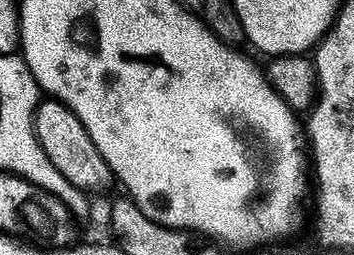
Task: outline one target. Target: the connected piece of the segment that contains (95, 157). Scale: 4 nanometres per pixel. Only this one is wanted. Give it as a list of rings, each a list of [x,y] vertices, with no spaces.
[[[46,97],[39,102],[34,114],[34,132],[40,141],[40,149],[48,153],[48,161],[52,161],[56,170],[65,179],[72,181],[77,190],[85,193],[106,191],[110,183],[115,182],[114,174],[111,173],[104,157],[100,157],[100,149],[92,145],[92,137],[88,137],[88,129],[84,129],[80,117],[76,117],[76,113],[59,99]]]

